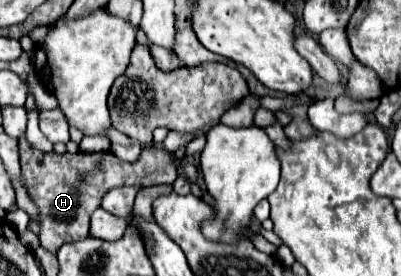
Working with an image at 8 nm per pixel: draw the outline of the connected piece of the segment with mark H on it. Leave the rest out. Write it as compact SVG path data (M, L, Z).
M20 137L20 163L24 185L28 187L30 197L40 209L40 245L52 253L58 251L64 243L74 243L88 237L90 215L100 207L102 195L114 187L122 185L172 185L176 179L174 157L164 149L144 149L136 163L118 159L114 153L42 153L32 149L26 143L26 137Z

